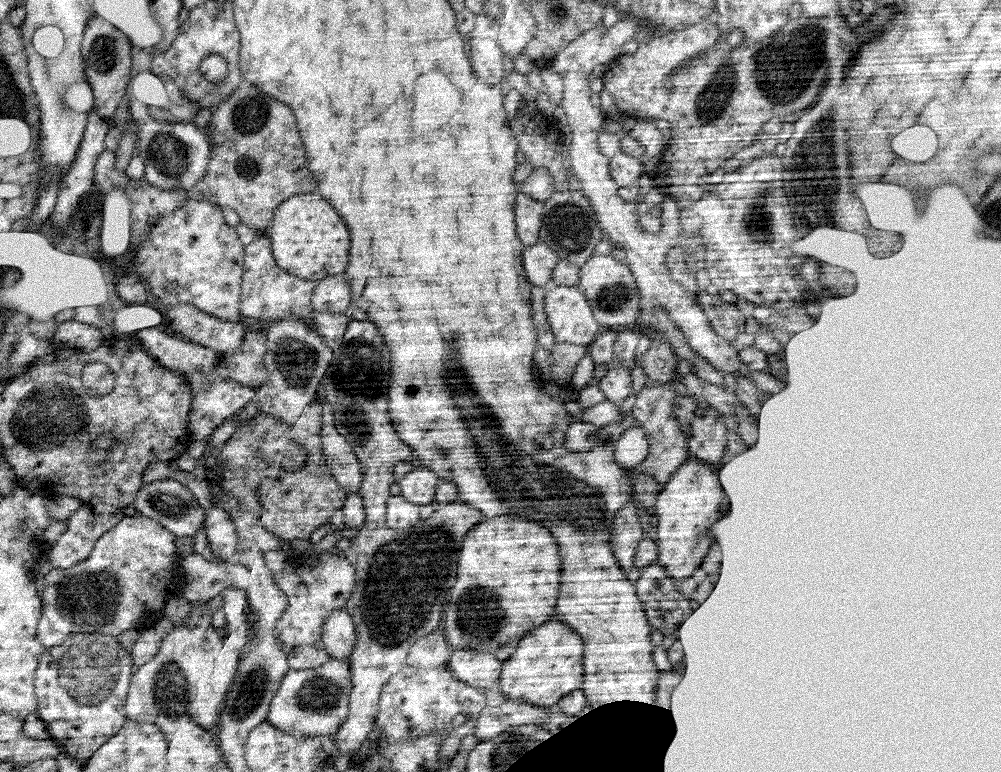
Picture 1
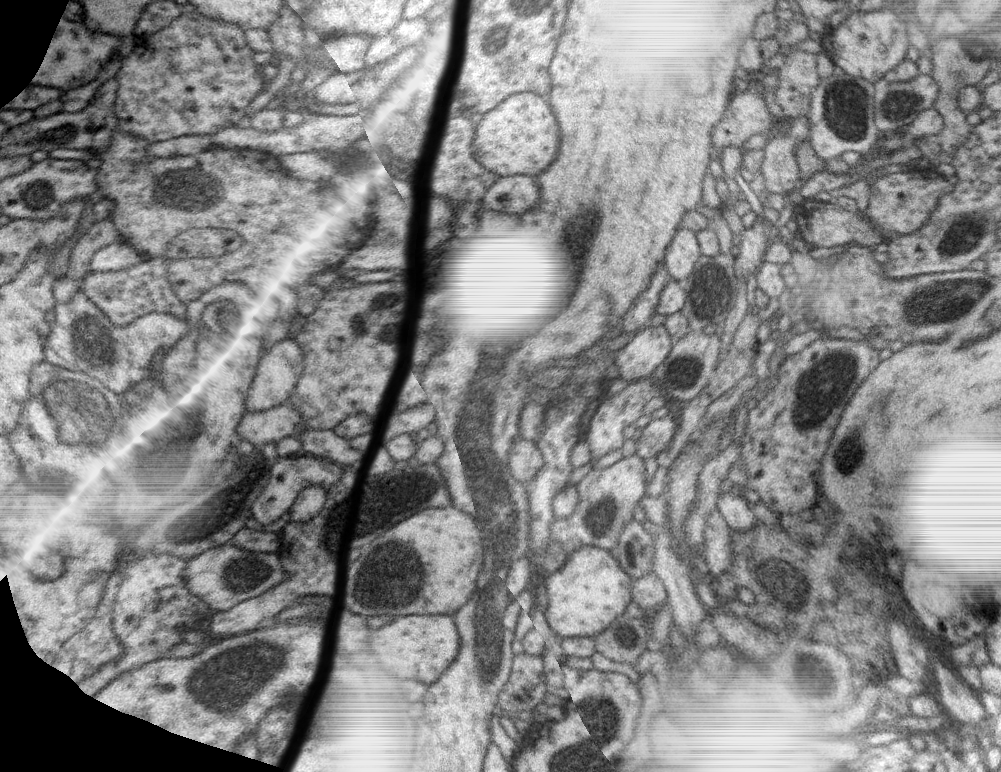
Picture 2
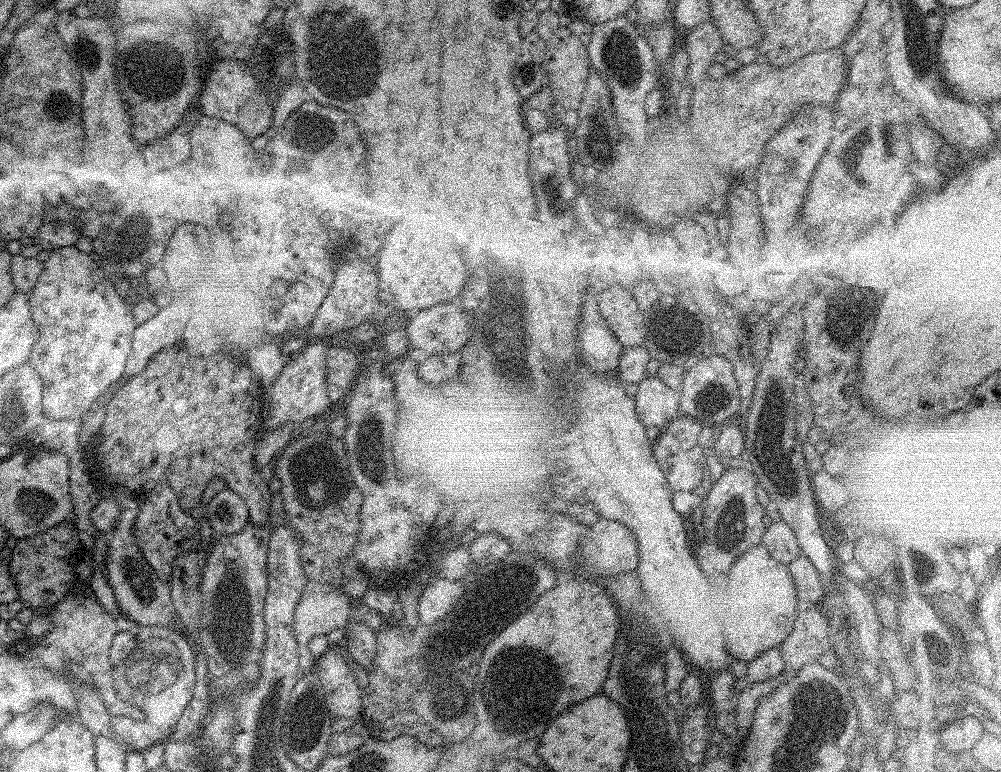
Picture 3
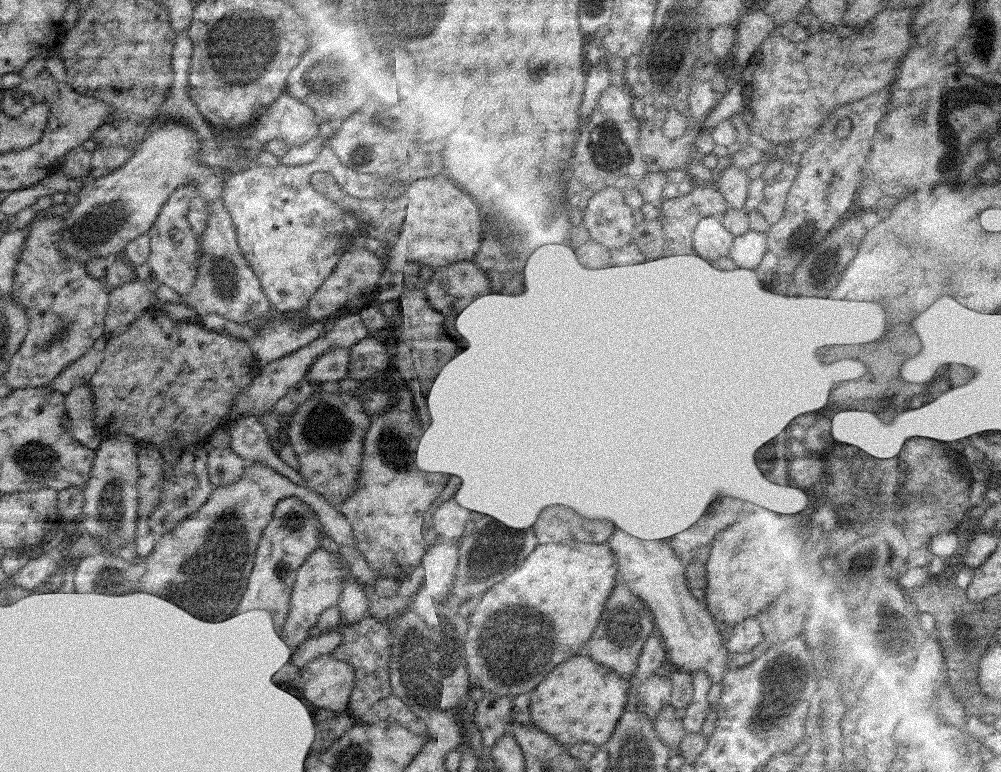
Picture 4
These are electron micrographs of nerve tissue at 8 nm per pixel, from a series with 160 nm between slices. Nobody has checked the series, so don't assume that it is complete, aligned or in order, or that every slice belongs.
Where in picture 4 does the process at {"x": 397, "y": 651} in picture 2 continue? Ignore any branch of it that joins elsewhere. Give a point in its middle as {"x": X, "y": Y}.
{"x": 580, "y": 702}

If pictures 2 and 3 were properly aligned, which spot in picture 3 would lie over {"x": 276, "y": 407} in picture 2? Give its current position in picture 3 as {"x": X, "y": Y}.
{"x": 294, "y": 599}

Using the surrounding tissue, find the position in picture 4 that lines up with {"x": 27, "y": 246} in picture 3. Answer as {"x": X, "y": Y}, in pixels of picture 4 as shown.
{"x": 13, "y": 202}

